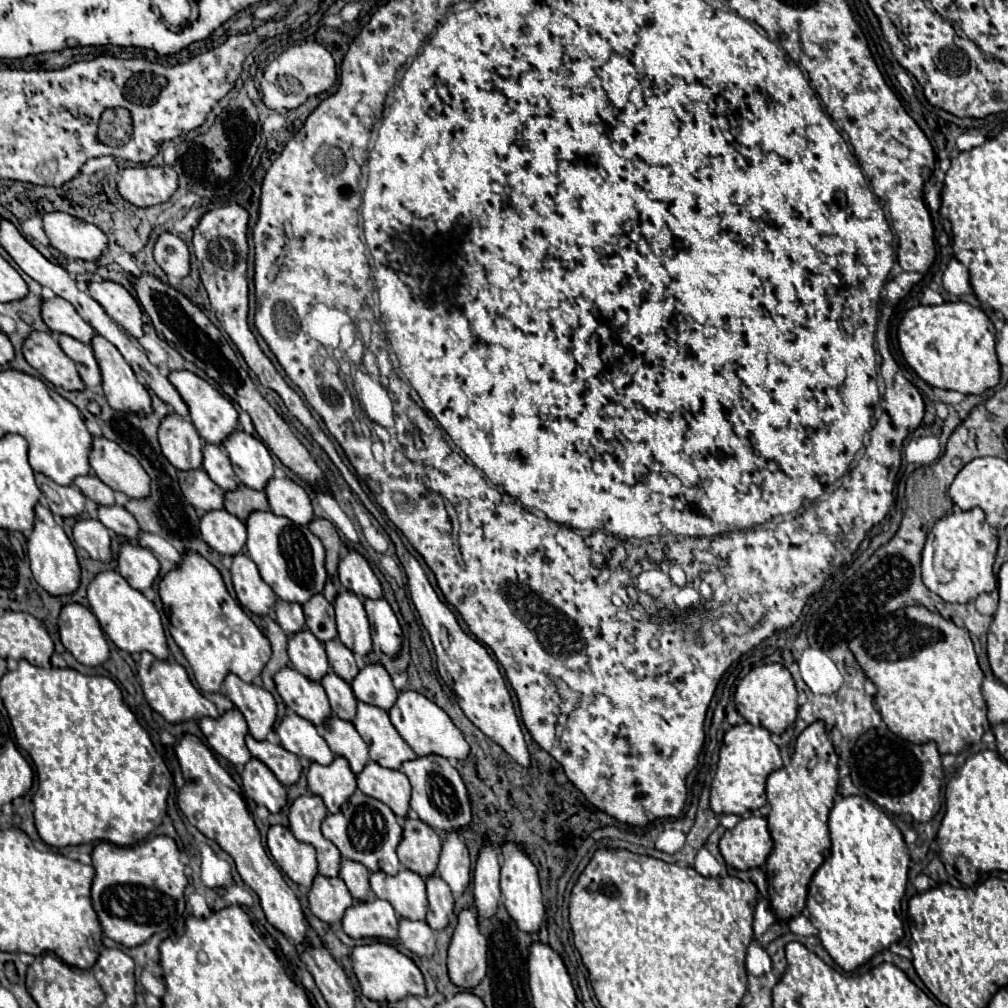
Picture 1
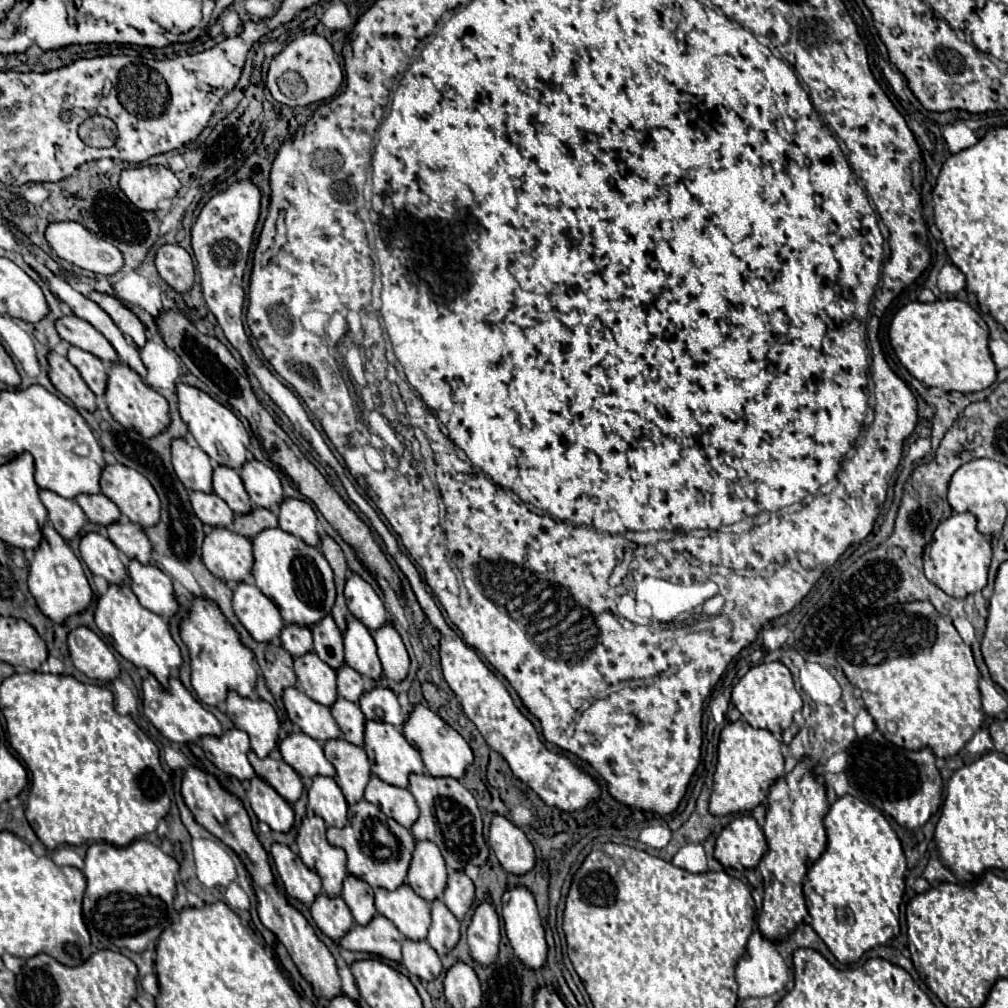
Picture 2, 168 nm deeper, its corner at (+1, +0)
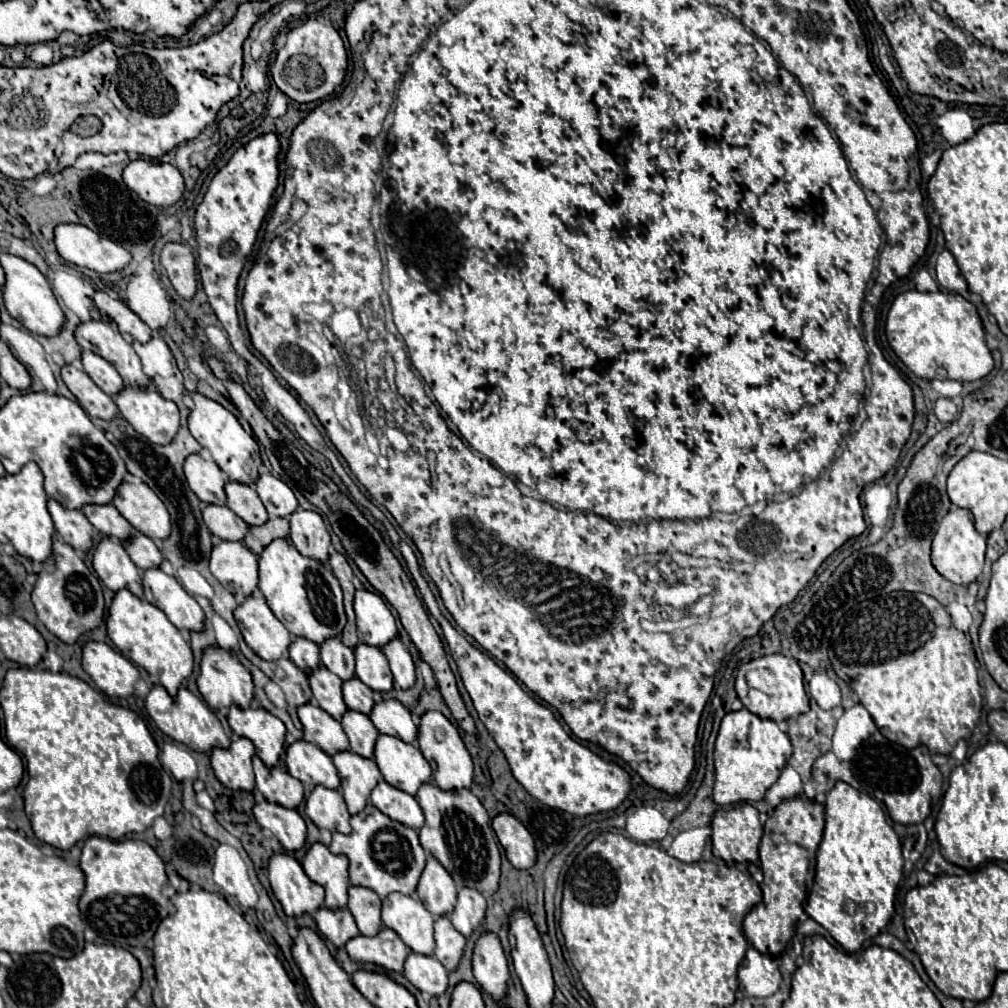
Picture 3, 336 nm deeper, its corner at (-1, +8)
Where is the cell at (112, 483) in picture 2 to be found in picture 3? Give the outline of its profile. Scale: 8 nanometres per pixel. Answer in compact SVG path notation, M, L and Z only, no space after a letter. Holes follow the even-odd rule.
M124 482L114 498L114 506L136 532L152 540L166 540L166 536L170 536L170 514L146 484Z

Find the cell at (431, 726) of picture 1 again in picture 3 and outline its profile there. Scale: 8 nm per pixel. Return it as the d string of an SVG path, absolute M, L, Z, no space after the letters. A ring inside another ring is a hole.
M426 712L422 716L422 726L418 732L418 748L432 766L434 772L434 784L442 790L460 790L470 788L472 784L472 758L460 738L460 732L456 726L444 718L440 712Z

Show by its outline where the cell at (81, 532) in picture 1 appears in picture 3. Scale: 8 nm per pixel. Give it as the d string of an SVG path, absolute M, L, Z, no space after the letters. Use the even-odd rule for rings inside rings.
M104 538L94 550L94 570L100 576L100 582L112 590L130 590L140 600L144 598L142 590L142 572L134 566L124 546L116 540Z

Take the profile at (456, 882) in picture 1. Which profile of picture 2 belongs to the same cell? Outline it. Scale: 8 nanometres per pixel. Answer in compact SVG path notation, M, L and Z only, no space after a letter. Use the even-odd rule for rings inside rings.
M450 872L442 900L452 910L452 914L458 920L462 920L464 914L470 910L472 900L474 900L474 884L472 884L472 880L464 872Z

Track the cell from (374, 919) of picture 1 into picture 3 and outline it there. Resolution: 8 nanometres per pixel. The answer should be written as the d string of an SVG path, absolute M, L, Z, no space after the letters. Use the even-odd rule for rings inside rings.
M382 926L380 934L368 938L368 936L356 936L346 944L346 952L350 960L362 962L362 964L374 964L390 972L402 972L404 960L410 954L410 948L398 938L396 932Z

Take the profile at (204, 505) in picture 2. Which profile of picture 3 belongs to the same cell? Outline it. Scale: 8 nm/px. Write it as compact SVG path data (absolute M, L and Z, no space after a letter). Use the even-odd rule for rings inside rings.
M206 506L204 508L204 522L210 528L210 532L214 536L218 536L220 540L230 540L230 542L242 542L246 532L248 532L248 524L244 520L240 520L228 506Z

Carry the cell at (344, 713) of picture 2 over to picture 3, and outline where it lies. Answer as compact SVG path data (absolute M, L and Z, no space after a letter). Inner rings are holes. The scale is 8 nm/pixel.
M348 710L342 718L342 728L350 740L350 750L362 758L374 758L374 744L378 738L378 730L370 722L366 714Z

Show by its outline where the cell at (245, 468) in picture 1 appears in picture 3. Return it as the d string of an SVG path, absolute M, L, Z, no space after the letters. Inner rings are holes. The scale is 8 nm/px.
M262 474L256 482L256 492L264 502L270 518L288 518L298 510L298 500L294 492L278 478Z

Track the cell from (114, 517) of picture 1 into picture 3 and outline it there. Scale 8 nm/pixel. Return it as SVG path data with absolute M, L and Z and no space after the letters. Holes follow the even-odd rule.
M134 534L130 538L130 542L126 544L126 552L132 558L132 562L142 570L160 568L162 560L164 560L164 556L156 548L156 544L148 536L142 536L142 534Z

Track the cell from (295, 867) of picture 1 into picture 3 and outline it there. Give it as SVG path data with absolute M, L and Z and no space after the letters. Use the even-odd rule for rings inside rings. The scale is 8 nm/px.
M276 854L270 860L270 886L286 916L312 914L324 906L324 888L314 884L292 854Z

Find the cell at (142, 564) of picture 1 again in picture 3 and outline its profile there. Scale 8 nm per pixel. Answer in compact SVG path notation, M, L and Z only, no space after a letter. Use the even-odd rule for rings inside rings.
M160 568L144 572L144 596L150 604L160 608L178 630L202 632L206 628L206 618L198 602L174 576L164 574Z

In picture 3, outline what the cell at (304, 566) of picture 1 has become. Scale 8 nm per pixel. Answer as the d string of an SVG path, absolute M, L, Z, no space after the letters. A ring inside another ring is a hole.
M274 540L260 554L260 584L268 608L286 626L292 636L316 642L318 646L328 638L340 638L346 626L346 612L342 604L342 590L330 566L304 558L290 540Z

